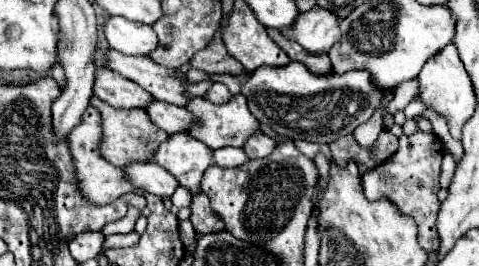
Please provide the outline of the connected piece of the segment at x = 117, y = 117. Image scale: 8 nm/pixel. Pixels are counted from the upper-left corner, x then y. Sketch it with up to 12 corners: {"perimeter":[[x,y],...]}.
{"perimeter":[[91,98],[103,122],[103,160],[151,160],[163,132],[143,110]]}

